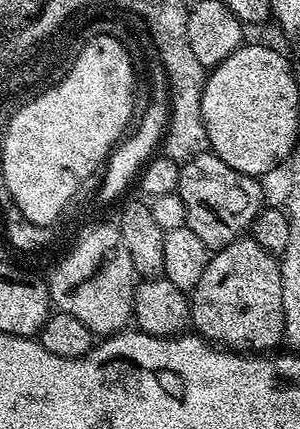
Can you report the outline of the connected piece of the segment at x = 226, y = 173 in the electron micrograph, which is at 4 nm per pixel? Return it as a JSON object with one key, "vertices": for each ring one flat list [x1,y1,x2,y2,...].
{"vertices":[[212,151,184,162,180,168,181,174,176,192,183,199,183,207,187,211,185,224,188,229,195,231,195,235,199,235,199,239,203,239,203,243,210,251,227,247,238,237,248,234,252,230,253,222,256,221,266,204,265,193,261,190,260,183,257,182,260,180,254,174,235,171,235,167,223,163,223,159,219,159,216,153]]}

